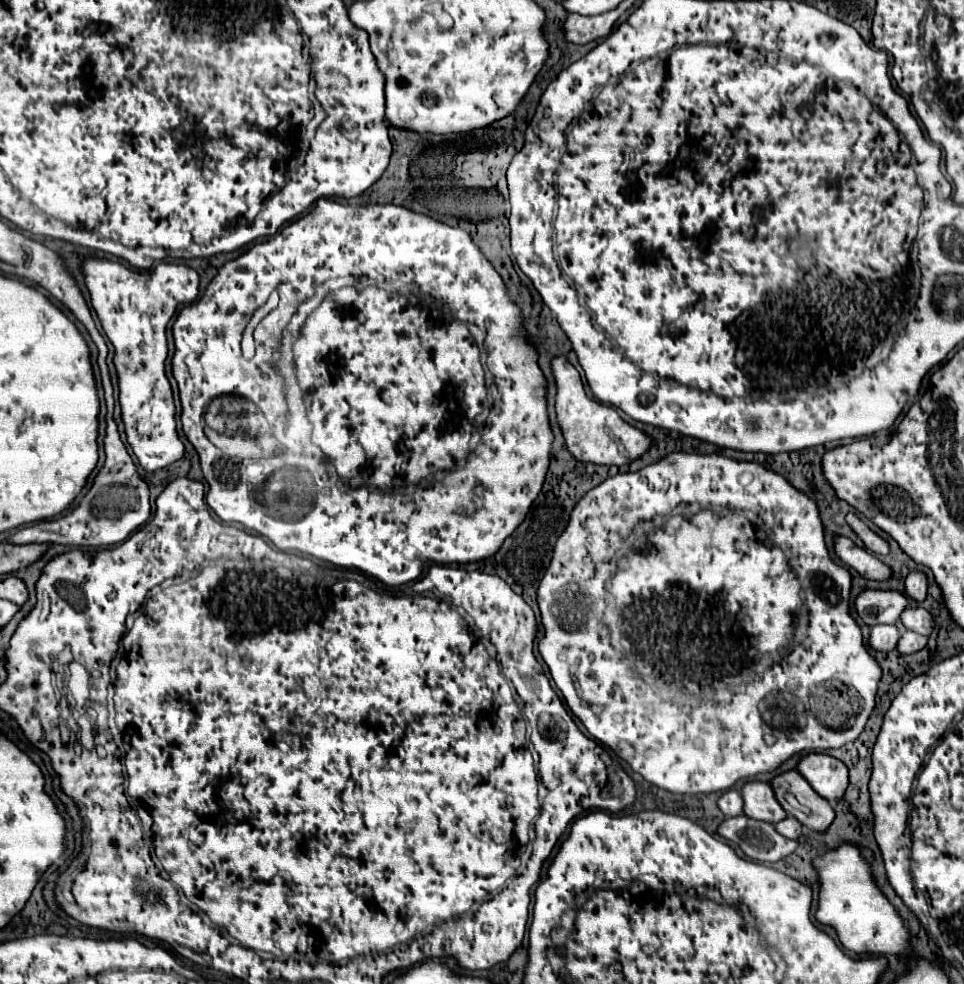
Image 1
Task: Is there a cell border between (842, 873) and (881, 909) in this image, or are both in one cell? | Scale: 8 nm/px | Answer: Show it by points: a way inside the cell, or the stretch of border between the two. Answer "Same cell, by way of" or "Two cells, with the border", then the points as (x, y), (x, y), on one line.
Same cell, by way of (857, 903)

